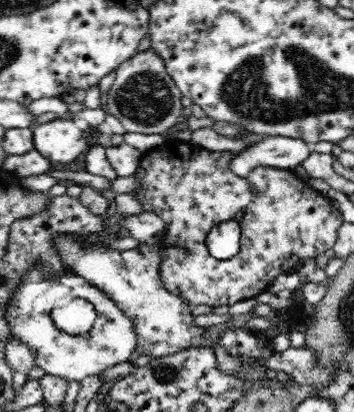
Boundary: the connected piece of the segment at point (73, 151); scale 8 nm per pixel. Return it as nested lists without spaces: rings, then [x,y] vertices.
[[[55,118],[32,130],[35,149],[54,163],[70,163],[89,148],[86,132],[80,130],[74,120]]]

